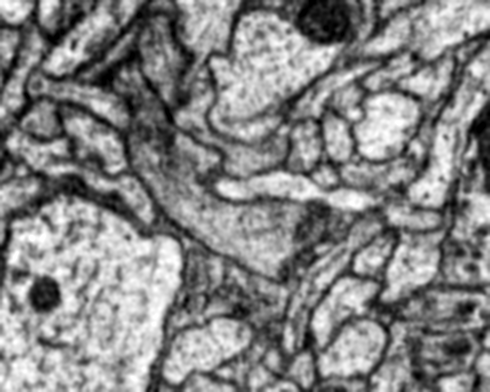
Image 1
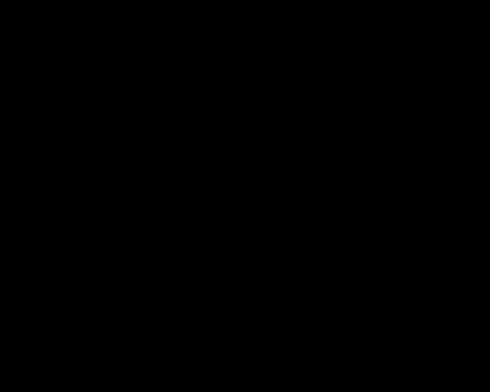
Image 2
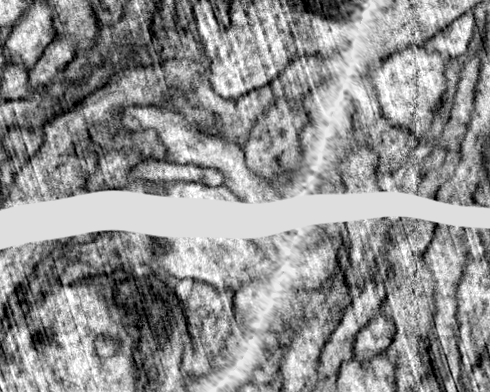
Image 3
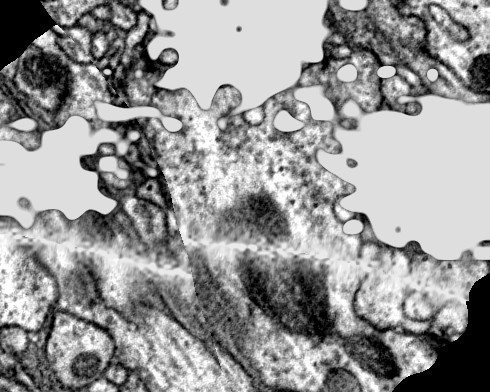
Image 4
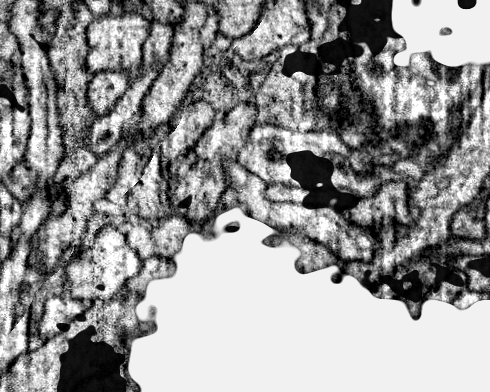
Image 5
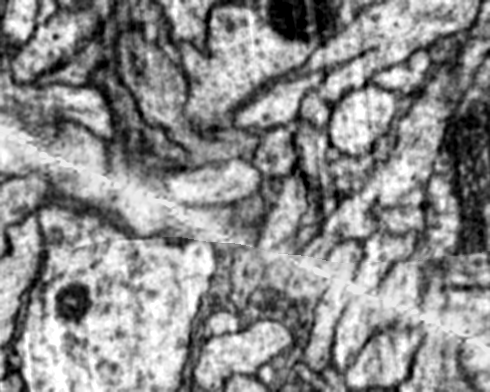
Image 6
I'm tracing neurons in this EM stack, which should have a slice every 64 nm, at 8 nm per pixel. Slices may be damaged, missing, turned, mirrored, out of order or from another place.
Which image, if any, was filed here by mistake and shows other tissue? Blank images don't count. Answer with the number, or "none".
4

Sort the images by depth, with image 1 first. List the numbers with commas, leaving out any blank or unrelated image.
1, 6, 5, 3

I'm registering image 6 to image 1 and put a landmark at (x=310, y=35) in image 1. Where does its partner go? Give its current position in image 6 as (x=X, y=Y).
(x=281, y=31)

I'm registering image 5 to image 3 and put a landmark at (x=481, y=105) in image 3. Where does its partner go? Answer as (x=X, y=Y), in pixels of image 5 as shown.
(x=9, y=282)

